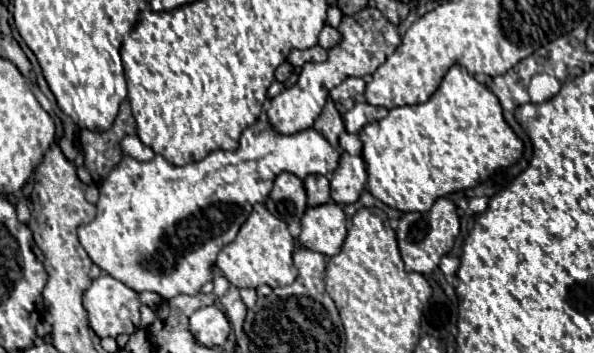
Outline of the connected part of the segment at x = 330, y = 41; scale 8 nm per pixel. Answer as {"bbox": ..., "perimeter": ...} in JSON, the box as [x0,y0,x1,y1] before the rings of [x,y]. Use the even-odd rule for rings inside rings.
{"bbox":[319,26,339,48],"perimeter":[[[325,26],[323,28],[323,32],[319,34],[319,46],[323,46],[323,48],[333,48],[337,42],[339,42],[339,32],[335,30],[335,28],[331,28],[331,26]]]}

